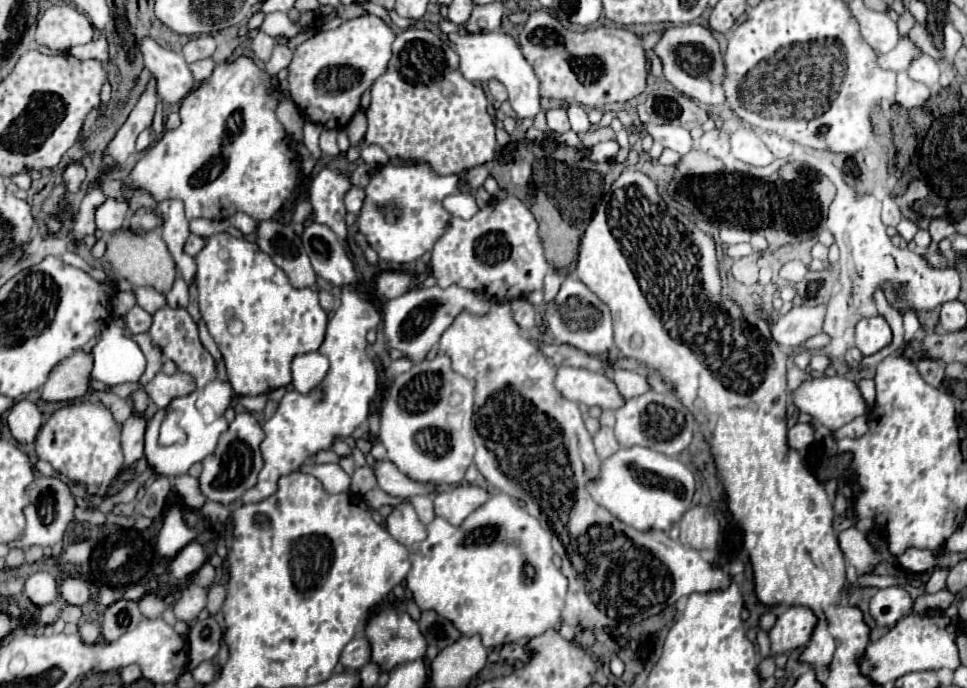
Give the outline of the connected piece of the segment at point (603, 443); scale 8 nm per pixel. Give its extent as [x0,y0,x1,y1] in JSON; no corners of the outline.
[592,426,620,458]

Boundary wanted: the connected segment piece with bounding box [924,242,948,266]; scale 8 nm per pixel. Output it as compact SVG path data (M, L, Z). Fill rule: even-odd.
M932 242L930 244L930 248L928 248L928 254L924 254L924 258L932 264L932 266L948 266L948 262L946 262L946 258L938 252L938 244L936 242Z

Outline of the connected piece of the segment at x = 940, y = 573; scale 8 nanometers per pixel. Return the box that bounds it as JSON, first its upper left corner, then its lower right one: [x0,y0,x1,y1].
[924,568,950,594]

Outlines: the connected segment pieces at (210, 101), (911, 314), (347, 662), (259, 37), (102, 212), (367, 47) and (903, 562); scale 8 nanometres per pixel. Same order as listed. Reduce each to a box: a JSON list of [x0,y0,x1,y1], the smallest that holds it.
[[124,56,302,222],[902,310,920,342],[340,636,370,670],[252,30,274,62],[96,198,128,234],[288,14,394,128],[898,550,936,572]]

